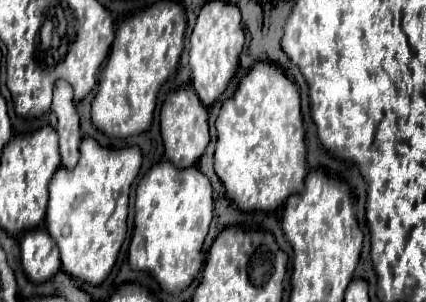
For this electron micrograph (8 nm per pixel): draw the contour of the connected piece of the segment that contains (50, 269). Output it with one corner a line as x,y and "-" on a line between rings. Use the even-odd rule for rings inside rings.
39,227
21,235
21,263
33,283
45,283
61,271
59,249
47,229

